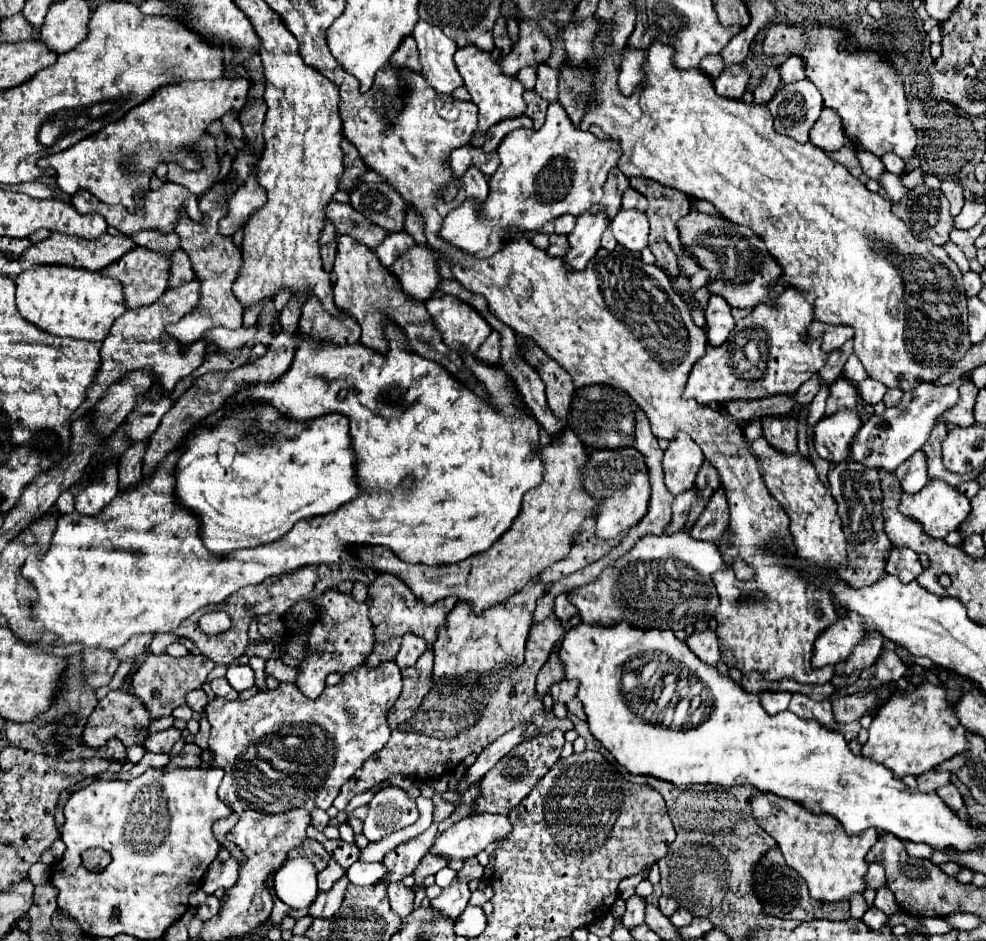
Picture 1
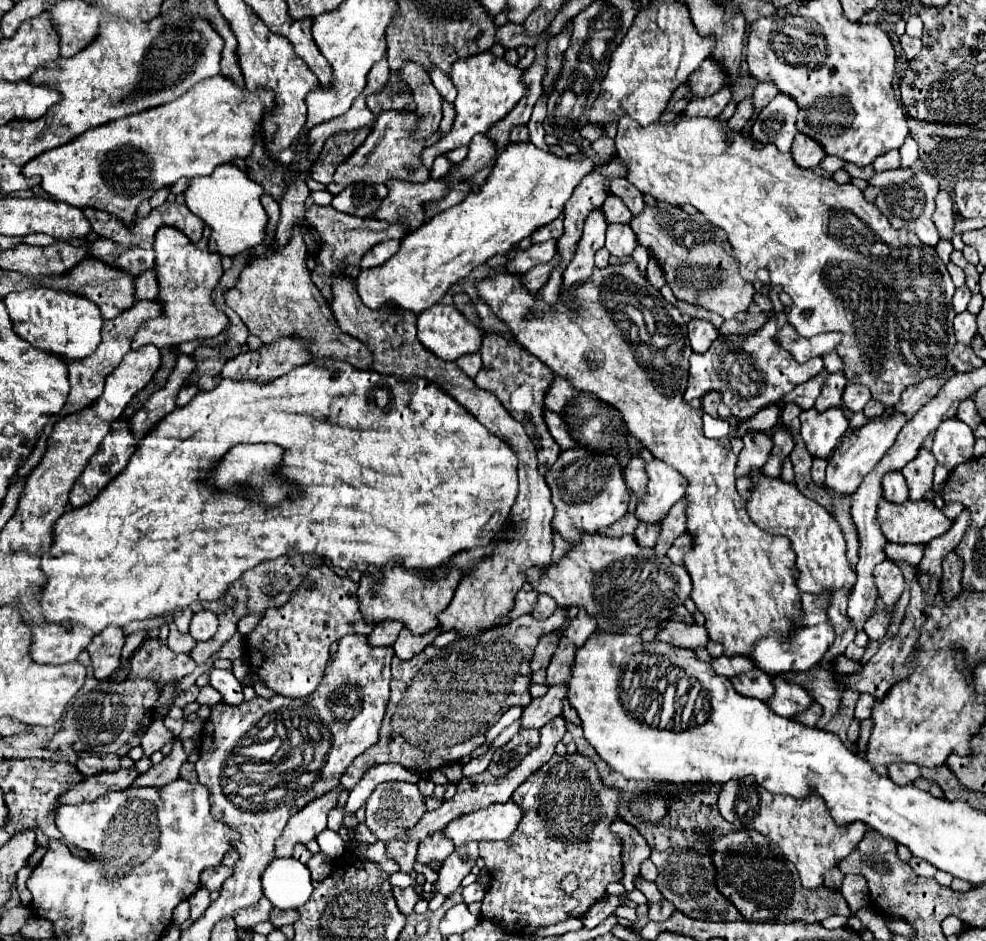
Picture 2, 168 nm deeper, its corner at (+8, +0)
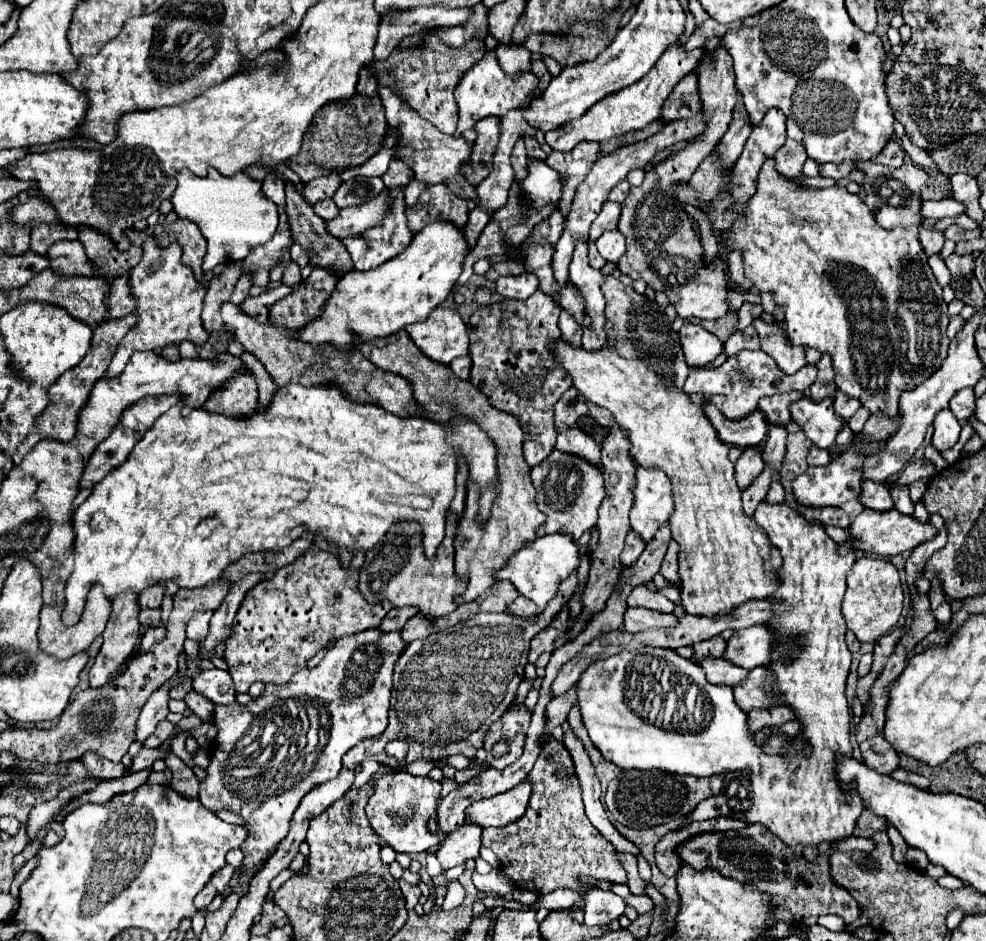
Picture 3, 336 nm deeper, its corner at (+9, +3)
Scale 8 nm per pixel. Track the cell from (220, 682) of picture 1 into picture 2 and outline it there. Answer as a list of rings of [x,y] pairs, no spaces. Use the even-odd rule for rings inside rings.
[[[212,686],[200,688],[200,694],[198,694],[198,698],[196,698],[198,704],[206,704],[206,706],[214,706],[214,704],[218,704],[220,700],[222,700],[220,694],[218,694]]]

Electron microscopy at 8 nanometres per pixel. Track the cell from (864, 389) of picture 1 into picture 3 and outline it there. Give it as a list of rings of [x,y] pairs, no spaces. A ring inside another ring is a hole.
[[[837,391],[833,403],[835,403],[835,411],[837,411],[845,421],[849,421],[849,419],[853,417],[853,413],[861,407],[859,399],[855,399],[855,397],[851,397],[851,395],[843,393],[843,391]]]

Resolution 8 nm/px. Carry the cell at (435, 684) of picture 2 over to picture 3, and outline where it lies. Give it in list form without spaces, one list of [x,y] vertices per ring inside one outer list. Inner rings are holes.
[[[571,575],[571,579],[561,583],[559,595],[555,595],[555,599],[551,599],[551,603],[547,603],[531,621],[507,613],[473,615],[469,621],[409,643],[395,663],[387,729],[379,737],[355,745],[343,757],[343,767],[355,769],[367,757],[395,767],[397,759],[385,751],[387,743],[395,739],[407,741],[407,763],[417,759],[433,761],[457,753],[473,757],[483,745],[489,727],[509,709],[517,695],[517,687],[525,677],[523,669],[527,665],[529,641],[555,619],[575,591],[577,577]]]

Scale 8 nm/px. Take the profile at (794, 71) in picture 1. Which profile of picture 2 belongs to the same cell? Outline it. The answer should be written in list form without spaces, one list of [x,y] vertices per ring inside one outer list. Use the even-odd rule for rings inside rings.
[[[764,82],[764,84],[758,84],[754,94],[752,94],[752,104],[754,104],[754,114],[760,114],[762,108],[778,94],[776,86],[770,84],[770,82]]]

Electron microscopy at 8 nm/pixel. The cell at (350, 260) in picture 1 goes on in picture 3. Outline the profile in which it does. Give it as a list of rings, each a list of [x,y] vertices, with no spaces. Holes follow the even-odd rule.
[[[403,331],[383,337],[373,343],[373,351],[369,359],[385,369],[393,371],[401,377],[405,377],[411,387],[413,387],[413,401],[415,405],[425,411],[425,417],[447,423],[451,415],[463,413],[465,417],[473,419],[495,443],[497,443],[497,453],[499,453],[499,497],[495,499],[491,519],[481,527],[477,523],[477,501],[479,501],[479,485],[469,481],[467,485],[467,501],[465,501],[465,511],[463,517],[459,519],[457,525],[457,539],[455,539],[455,573],[459,579],[465,579],[465,593],[455,599],[457,605],[469,603],[477,599],[481,593],[491,589],[499,579],[495,573],[507,565],[507,561],[513,557],[513,553],[521,551],[527,543],[537,539],[537,527],[545,523],[545,515],[537,509],[535,501],[535,485],[531,483],[529,475],[529,465],[523,457],[523,429],[519,425],[519,419],[515,415],[509,415],[505,411],[499,411],[489,403],[489,399],[469,381],[463,381],[455,377],[449,365],[437,363],[423,355],[419,347],[409,339],[409,335]]]

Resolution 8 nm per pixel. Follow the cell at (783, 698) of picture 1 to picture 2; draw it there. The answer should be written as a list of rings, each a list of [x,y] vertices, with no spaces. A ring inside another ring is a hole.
[[[752,670],[748,674],[738,674],[736,678],[730,678],[734,690],[738,690],[738,694],[750,696],[750,698],[758,698],[762,702],[772,698],[772,680],[768,674],[760,672],[760,670]]]

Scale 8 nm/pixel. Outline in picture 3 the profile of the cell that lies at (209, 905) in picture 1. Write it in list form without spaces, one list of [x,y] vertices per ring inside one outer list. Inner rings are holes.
[[[207,883],[207,887],[203,887],[203,889],[197,893],[197,897],[195,897],[195,901],[193,901],[193,903],[195,903],[195,907],[197,907],[197,909],[205,909],[205,907],[213,901],[213,897],[215,897],[215,895],[217,895],[217,891],[215,891],[215,889],[211,889],[211,887],[209,887],[209,883]]]

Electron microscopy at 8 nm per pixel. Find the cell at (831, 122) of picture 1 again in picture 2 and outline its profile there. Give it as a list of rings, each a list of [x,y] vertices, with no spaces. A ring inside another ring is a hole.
[[[796,134],[794,142],[792,142],[792,150],[790,150],[796,166],[800,168],[810,168],[814,170],[822,160],[824,160],[824,150],[808,136],[804,134]]]

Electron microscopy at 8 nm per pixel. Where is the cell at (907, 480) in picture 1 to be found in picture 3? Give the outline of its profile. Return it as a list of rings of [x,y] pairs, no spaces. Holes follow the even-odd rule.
[[[865,481],[863,491],[861,491],[861,503],[863,507],[869,507],[875,511],[887,511],[887,509],[893,509],[895,505],[891,499],[891,489],[885,481],[883,483]]]

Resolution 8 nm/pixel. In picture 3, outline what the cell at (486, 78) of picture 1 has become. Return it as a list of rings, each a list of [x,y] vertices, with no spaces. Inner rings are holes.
[[[487,51],[483,55],[481,61],[477,61],[471,71],[467,71],[457,87],[455,87],[455,101],[459,105],[459,123],[457,123],[457,131],[453,133],[453,137],[461,137],[467,129],[473,129],[473,125],[479,119],[485,117],[501,117],[511,109],[519,109],[523,105],[529,103],[531,99],[531,91],[537,87],[537,75],[533,71],[519,71],[519,73],[505,73],[497,61],[495,51]]]

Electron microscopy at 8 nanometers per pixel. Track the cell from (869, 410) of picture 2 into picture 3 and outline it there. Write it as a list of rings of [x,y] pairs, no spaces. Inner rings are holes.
[[[861,407],[861,409],[859,409],[859,411],[849,419],[849,423],[847,423],[847,425],[849,425],[855,433],[861,433],[861,429],[863,429],[865,421],[869,419],[869,415],[871,415],[871,413],[869,413],[869,409],[867,409],[867,407]]]

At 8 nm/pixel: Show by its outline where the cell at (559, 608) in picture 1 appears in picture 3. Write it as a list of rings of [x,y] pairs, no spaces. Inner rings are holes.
[[[519,595],[509,609],[521,617],[535,617],[539,613],[539,607],[535,607],[535,603],[531,603],[531,599],[527,599],[523,595]]]

